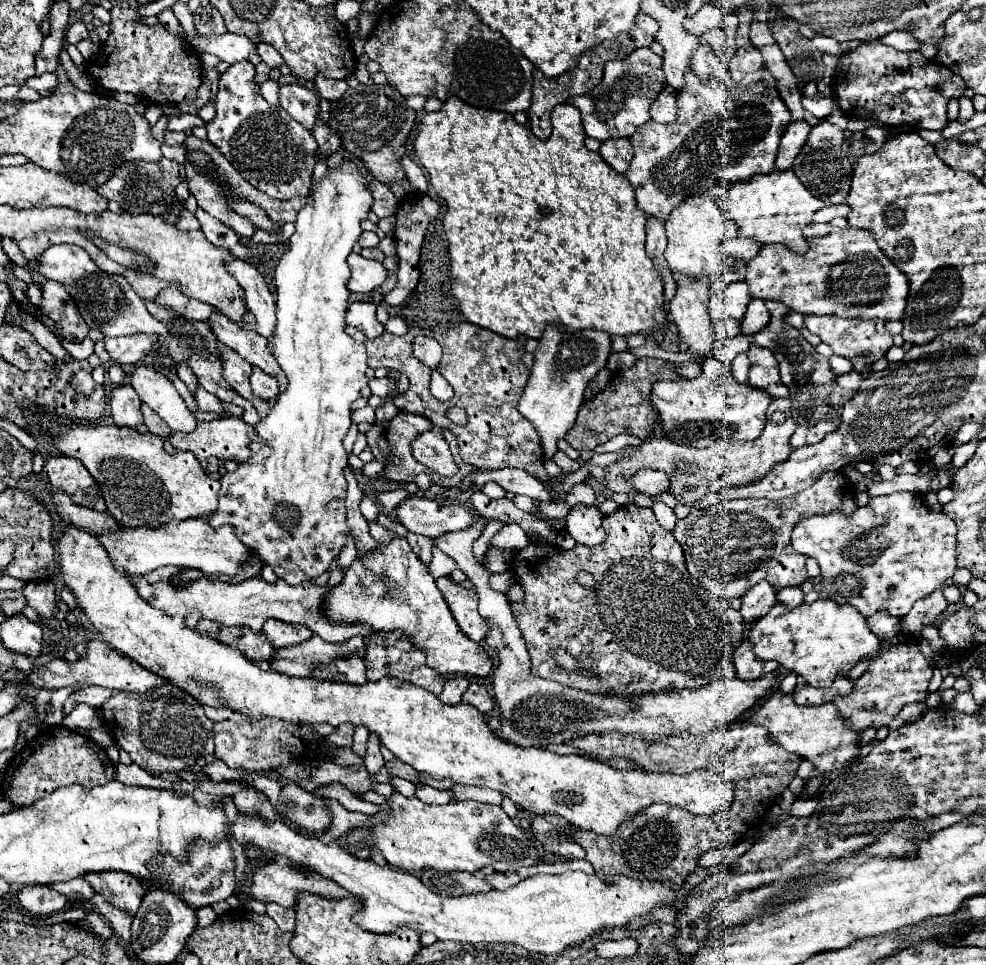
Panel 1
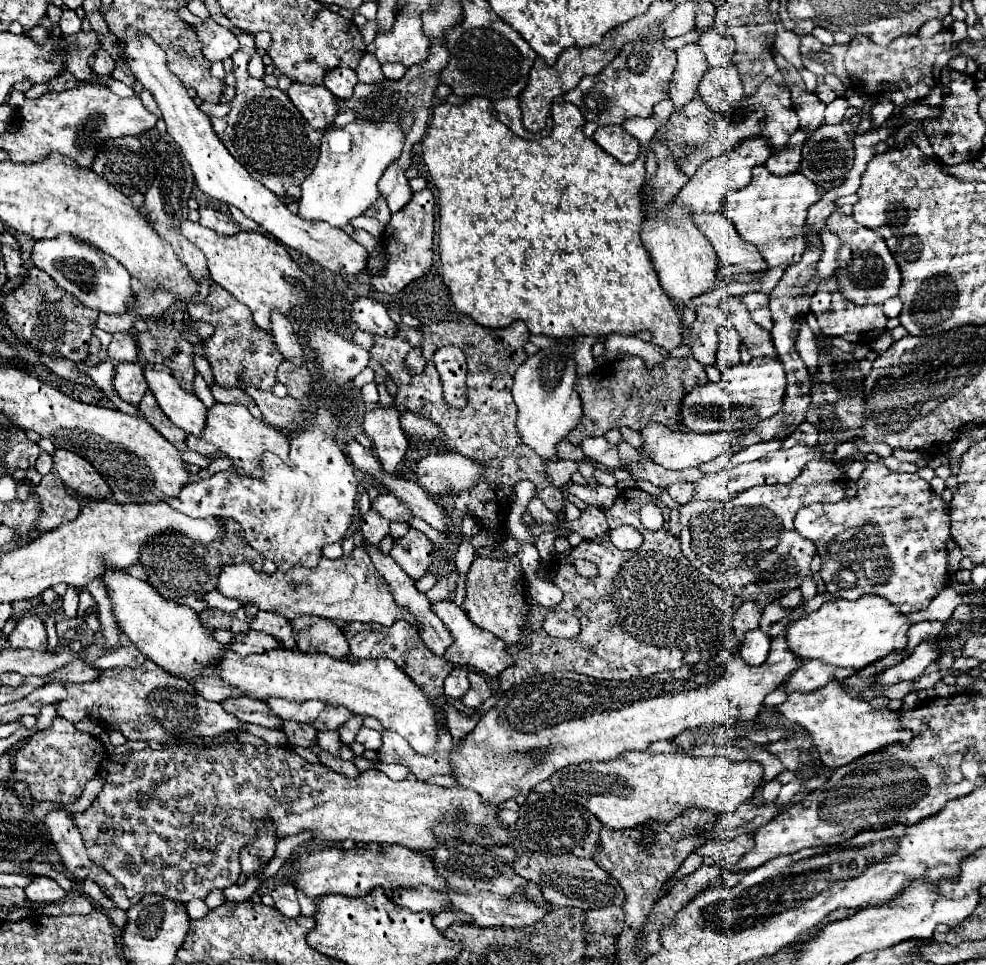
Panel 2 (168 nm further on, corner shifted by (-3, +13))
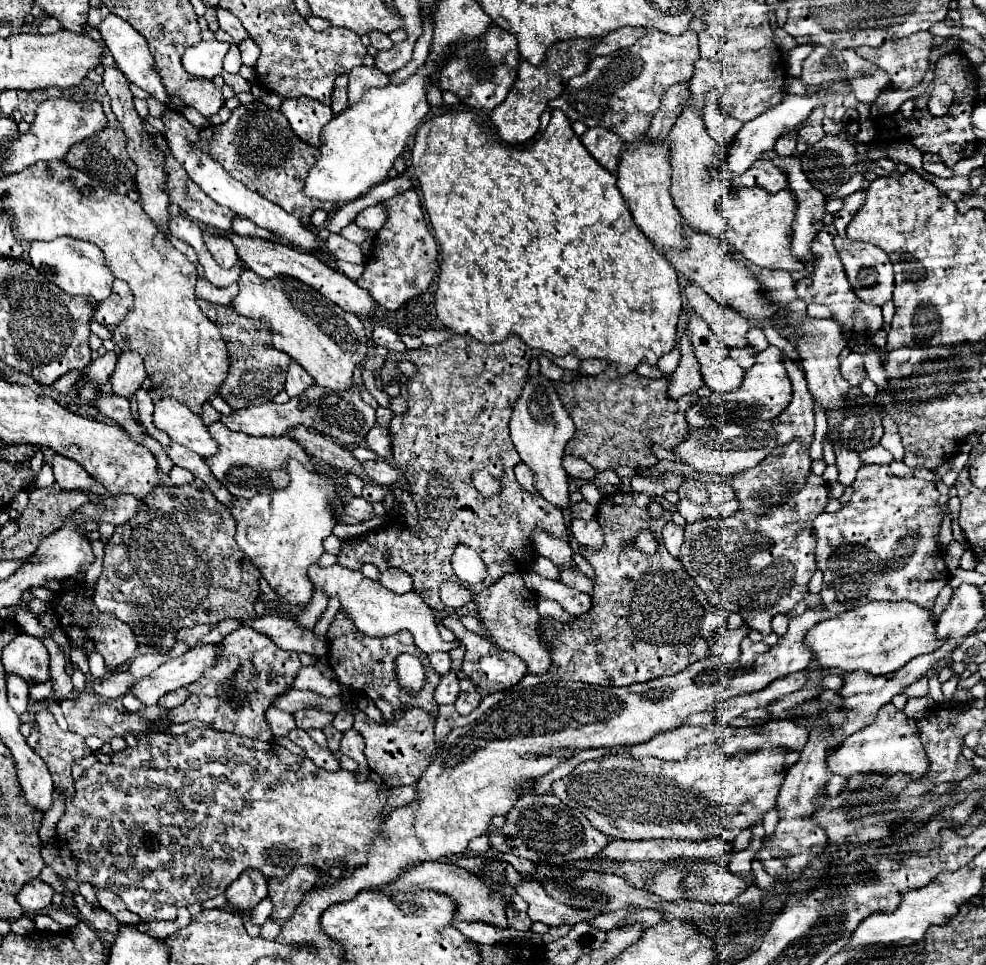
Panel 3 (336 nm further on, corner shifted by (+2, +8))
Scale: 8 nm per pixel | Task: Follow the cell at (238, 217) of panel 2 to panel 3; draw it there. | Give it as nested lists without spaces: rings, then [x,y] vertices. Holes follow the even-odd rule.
[[[236,218],[232,222],[232,232],[236,232],[236,234],[250,234],[250,236],[258,236],[258,238],[262,236],[266,240],[272,238],[272,232],[270,230],[262,230],[260,226],[256,226],[254,222],[250,222],[246,218]]]

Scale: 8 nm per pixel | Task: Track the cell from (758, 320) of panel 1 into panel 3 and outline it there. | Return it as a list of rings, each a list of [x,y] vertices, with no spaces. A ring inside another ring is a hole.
[[[750,328],[748,334],[746,334],[746,338],[748,338],[750,346],[754,346],[758,352],[762,352],[762,350],[768,348],[768,340],[766,340],[762,328]]]

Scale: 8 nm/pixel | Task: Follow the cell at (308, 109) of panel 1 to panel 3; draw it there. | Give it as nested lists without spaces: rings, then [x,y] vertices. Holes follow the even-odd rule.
[[[292,98],[282,102],[280,112],[302,142],[316,148],[320,146],[320,130],[332,118],[330,106],[322,106],[322,102],[314,102],[312,98]]]

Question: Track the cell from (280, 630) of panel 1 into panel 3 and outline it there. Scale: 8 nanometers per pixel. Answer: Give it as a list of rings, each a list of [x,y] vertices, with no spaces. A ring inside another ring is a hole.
[[[240,626],[222,640],[216,666],[208,668],[202,674],[202,678],[186,686],[190,694],[188,700],[172,708],[166,714],[166,722],[178,724],[188,720],[200,720],[210,724],[214,730],[236,732],[248,738],[270,742],[272,732],[266,720],[266,710],[274,704],[278,696],[282,696],[286,690],[292,688],[292,680],[300,670],[300,666],[302,664],[296,652],[280,650],[264,634],[258,634],[248,626]],[[250,670],[256,670],[258,674],[266,674],[270,684],[250,684]]]

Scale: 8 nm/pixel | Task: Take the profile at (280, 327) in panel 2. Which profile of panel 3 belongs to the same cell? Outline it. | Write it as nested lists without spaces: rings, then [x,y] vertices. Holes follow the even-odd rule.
[[[292,362],[290,368],[288,368],[288,376],[286,376],[286,392],[288,392],[288,396],[290,398],[300,396],[312,384],[314,384],[314,378],[298,362]]]

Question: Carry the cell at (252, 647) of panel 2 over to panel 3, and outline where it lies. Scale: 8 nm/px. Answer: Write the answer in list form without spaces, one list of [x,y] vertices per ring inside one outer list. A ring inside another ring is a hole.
[[[206,644],[190,648],[184,656],[172,658],[168,664],[160,666],[150,676],[140,680],[132,688],[132,692],[144,706],[152,706],[166,692],[172,692],[198,680],[202,676],[202,670],[214,666],[216,660],[218,660],[218,646]]]

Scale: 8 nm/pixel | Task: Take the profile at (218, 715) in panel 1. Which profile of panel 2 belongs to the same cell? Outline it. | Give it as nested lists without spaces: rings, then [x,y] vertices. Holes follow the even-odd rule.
[[[229,697],[229,699],[221,701],[221,705],[227,713],[233,713],[239,721],[255,723],[255,725],[269,727],[269,729],[283,727],[283,721],[267,707],[267,703],[251,701],[251,697]]]

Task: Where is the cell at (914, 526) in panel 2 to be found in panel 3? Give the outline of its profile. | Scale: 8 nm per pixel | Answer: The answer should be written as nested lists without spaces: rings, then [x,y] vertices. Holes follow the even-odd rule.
[[[864,464],[860,466],[852,488],[854,494],[850,504],[834,514],[822,512],[814,520],[818,538],[816,562],[824,572],[824,588],[820,592],[824,608],[832,614],[840,614],[874,600],[910,600],[932,610],[936,596],[948,584],[948,568],[944,566],[944,554],[938,546],[938,530],[944,510],[938,506],[940,492],[936,484],[920,478],[898,478],[890,472],[890,466]]]

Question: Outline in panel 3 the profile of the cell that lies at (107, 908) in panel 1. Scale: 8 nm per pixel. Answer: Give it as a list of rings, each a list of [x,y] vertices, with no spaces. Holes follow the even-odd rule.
[[[76,894],[76,896],[74,896],[74,904],[76,904],[76,908],[78,908],[78,912],[80,912],[82,920],[84,920],[84,922],[88,922],[94,930],[118,932],[118,922],[116,922],[116,920],[114,920],[106,910],[96,908],[96,906],[92,906],[92,904],[84,902],[80,894]]]

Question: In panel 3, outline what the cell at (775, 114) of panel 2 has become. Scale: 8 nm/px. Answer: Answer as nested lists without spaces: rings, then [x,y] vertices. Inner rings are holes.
[[[796,130],[790,131],[786,134],[782,134],[780,138],[778,138],[778,142],[776,142],[776,152],[782,156],[794,155],[796,151],[798,132]],[[794,131],[797,133],[794,136]]]

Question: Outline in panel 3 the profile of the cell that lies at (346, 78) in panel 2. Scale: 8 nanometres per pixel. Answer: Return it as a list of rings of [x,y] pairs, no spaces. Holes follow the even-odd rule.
[[[348,74],[338,76],[334,92],[332,92],[332,106],[330,106],[334,114],[340,114],[348,106],[348,90],[346,90],[346,86],[348,86]]]

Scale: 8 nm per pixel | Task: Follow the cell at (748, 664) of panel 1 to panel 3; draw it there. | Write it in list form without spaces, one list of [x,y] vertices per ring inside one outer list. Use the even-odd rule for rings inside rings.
[[[744,638],[740,644],[740,664],[744,668],[750,668],[754,664],[754,656],[768,650],[768,646],[764,642],[752,642],[750,638]]]

